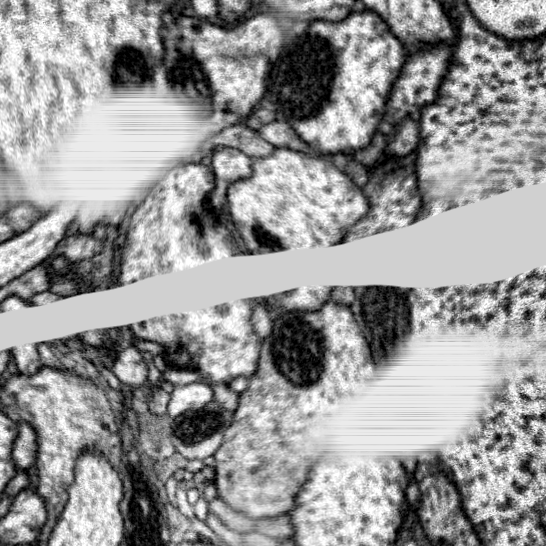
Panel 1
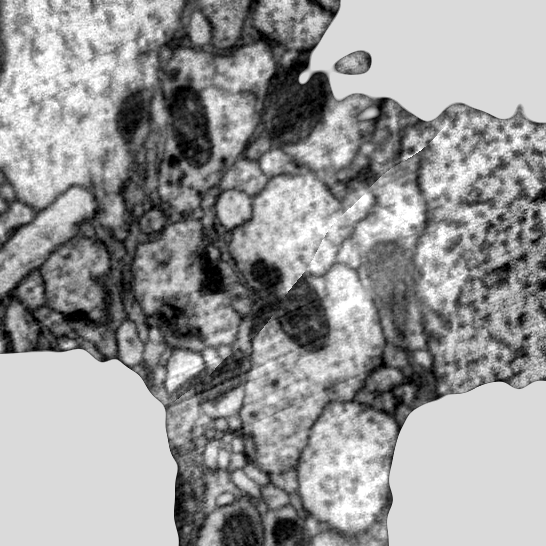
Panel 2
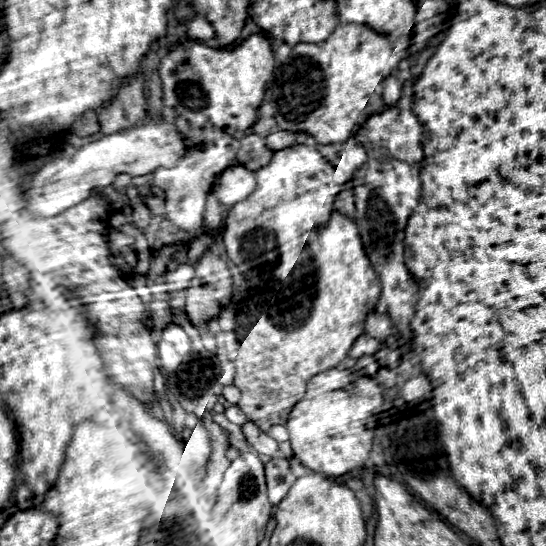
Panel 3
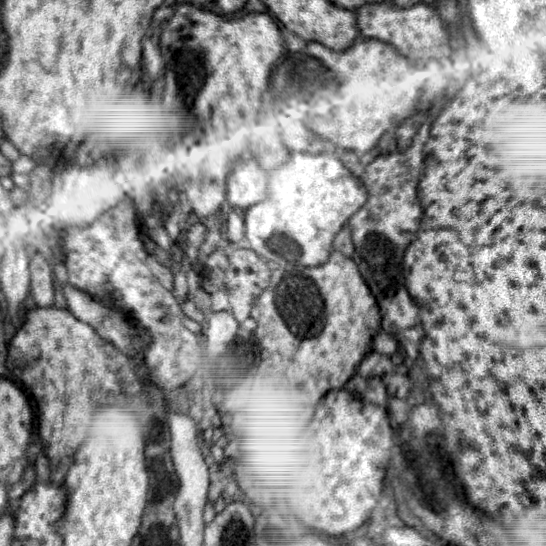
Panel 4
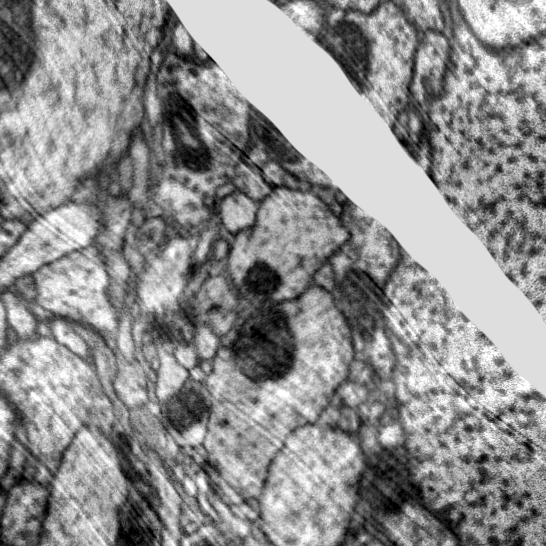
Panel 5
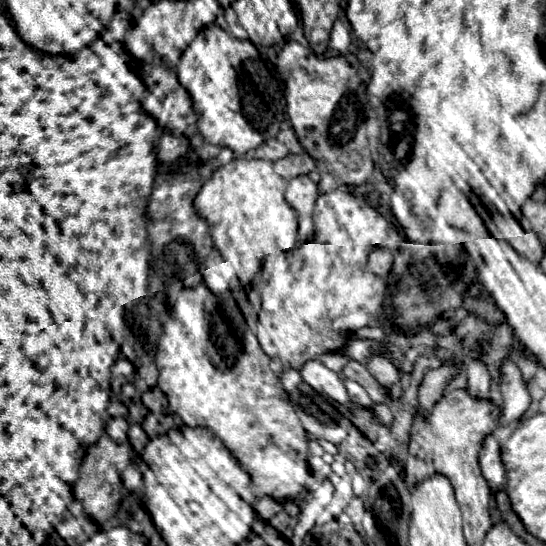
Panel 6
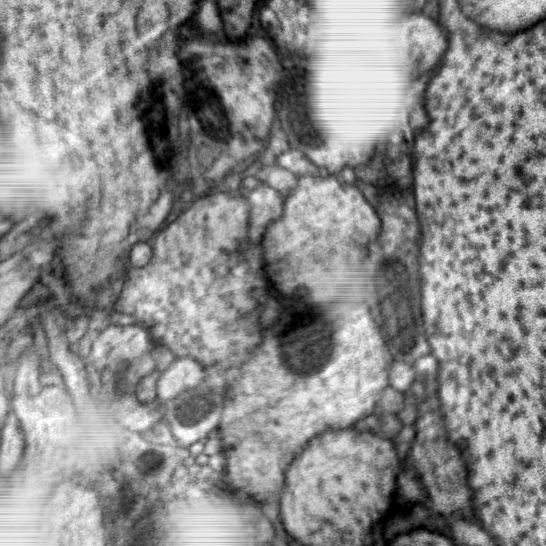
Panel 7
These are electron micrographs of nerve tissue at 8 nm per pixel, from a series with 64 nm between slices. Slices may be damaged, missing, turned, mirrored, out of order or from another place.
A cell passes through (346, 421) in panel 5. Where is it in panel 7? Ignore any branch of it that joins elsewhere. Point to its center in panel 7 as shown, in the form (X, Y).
(389, 428)

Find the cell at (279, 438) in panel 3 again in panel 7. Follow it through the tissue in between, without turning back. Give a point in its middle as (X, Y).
(271, 510)

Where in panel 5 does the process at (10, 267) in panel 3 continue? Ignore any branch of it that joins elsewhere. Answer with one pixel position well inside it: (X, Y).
(21, 319)

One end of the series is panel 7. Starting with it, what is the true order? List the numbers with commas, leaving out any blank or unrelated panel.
7, 6, 1, 2, 5, 4, 3

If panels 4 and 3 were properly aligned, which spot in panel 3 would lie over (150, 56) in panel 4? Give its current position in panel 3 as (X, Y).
(152, 83)

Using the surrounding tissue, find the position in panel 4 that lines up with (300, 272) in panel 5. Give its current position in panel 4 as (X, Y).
(320, 243)

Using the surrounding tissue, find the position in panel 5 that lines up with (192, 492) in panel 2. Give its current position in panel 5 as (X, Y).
(164, 517)

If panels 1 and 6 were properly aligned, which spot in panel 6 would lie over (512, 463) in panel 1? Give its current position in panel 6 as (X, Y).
(26, 435)

